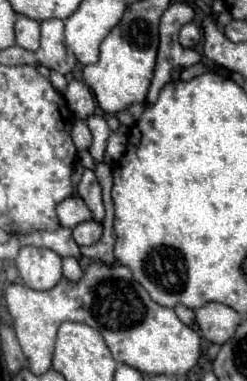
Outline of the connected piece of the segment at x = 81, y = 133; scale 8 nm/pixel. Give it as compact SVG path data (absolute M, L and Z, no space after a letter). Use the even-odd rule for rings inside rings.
M79 119L79 121L73 123L71 137L73 137L73 143L75 143L75 147L79 151L91 147L91 131L89 131L89 127L87 127L87 123L83 119Z

